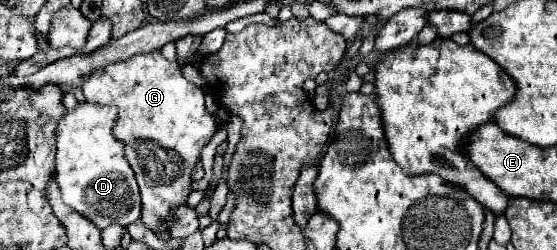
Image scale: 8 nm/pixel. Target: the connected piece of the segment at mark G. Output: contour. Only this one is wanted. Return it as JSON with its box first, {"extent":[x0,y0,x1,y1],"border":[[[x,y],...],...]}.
{"extent":[83,50,217,232],"border":[[[159,50],[149,54],[135,54],[127,60],[113,62],[105,68],[95,70],[89,80],[83,84],[85,100],[91,104],[115,106],[119,110],[119,118],[115,122],[115,138],[125,142],[127,160],[135,172],[137,184],[141,188],[141,220],[143,224],[157,232],[159,226],[167,226],[169,214],[177,206],[187,206],[187,198],[193,192],[193,170],[201,160],[201,150],[217,132],[217,120],[203,102],[203,90],[195,84],[187,82],[183,74],[179,74],[179,64],[169,62],[161,56]]]}

